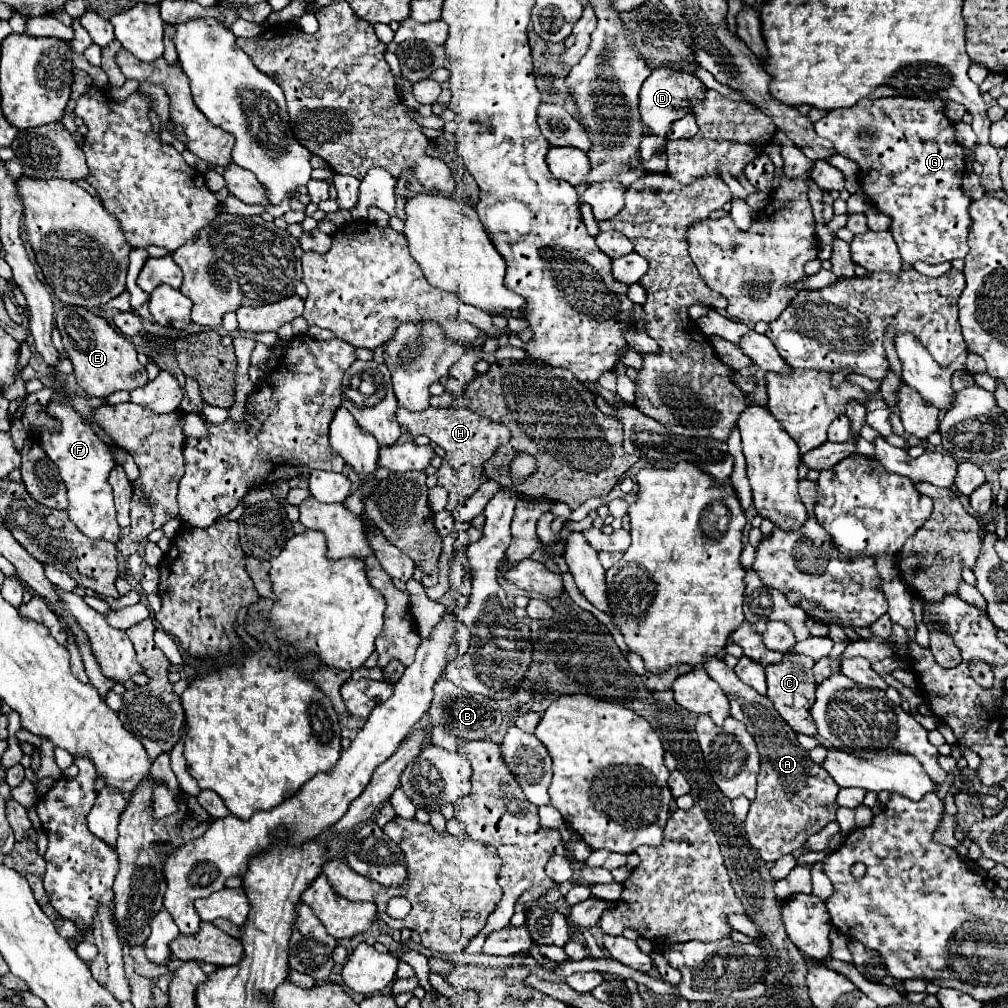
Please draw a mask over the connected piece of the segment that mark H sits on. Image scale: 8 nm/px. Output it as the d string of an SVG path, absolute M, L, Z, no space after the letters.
M401 406L397 410L397 422L411 436L425 434L431 438L431 442L445 450L443 464L437 470L437 484L449 492L449 502L445 508L447 512L455 512L455 506L461 500L477 492L477 488L487 480L483 464L495 454L497 446L509 440L509 430L505 426L465 408L427 408L421 412L411 412Z

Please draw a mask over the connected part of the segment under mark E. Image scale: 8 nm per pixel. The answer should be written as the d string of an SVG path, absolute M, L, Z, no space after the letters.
M65 306L55 316L55 326L63 336L63 346L75 368L77 384L95 398L107 398L117 390L135 390L147 384L147 370L137 360L135 344L119 334L105 318L89 312L81 306Z

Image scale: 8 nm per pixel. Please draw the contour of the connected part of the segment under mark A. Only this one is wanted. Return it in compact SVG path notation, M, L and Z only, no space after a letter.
M709 658L709 662L705 662L703 668L707 670L707 674L711 678L715 678L715 682L721 686L721 690L729 698L729 702L731 702L729 714L733 718L741 720L757 742L757 748L759 748L759 754L761 754L761 772L759 772L759 784L757 784L757 798L751 802L751 810L745 818L745 832L747 832L751 846L759 850L759 856L765 862L775 862L783 854L789 854L789 852L795 852L797 848L801 848L811 834L821 830L827 822L835 820L835 812L839 808L837 802L835 802L839 786L833 782L833 778L829 776L829 772L823 766L819 766L811 760L809 752L797 742L797 734L777 714L777 710L773 708L773 704L769 702L767 696L761 696L751 686L745 686L737 678L737 674L727 668L727 664L721 658Z

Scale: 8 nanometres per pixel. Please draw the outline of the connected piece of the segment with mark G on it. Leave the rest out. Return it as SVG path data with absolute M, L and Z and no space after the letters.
M865 98L857 102L857 106L827 112L825 118L815 122L815 132L821 138L827 138L837 154L843 154L859 164L861 188L867 192L873 206L891 218L889 232L893 234L901 258L907 264L941 264L967 256L967 234L971 226L967 208L971 200L961 190L965 156L961 144L955 140L953 124L945 116L945 102L919 98Z

